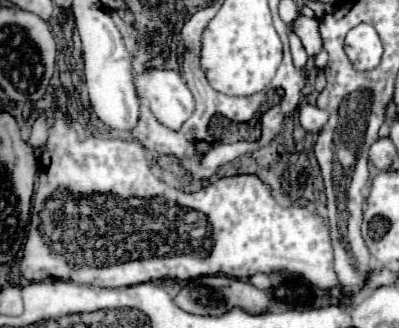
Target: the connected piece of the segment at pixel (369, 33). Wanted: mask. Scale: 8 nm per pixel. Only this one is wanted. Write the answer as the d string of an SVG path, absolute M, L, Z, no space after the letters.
M367 23L353 27L345 37L345 53L357 71L373 71L383 53L377 31Z

